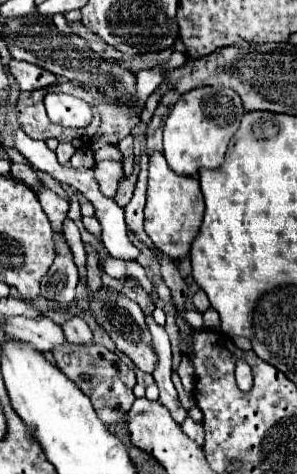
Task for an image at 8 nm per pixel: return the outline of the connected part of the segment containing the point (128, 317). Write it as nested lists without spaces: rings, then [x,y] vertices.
[[[106,285],[100,287],[98,291],[88,291],[88,301],[90,301],[90,311],[92,311],[96,323],[110,335],[110,339],[116,343],[118,351],[126,353],[138,369],[152,373],[154,365],[156,365],[156,355],[152,351],[150,331],[146,327],[144,313],[142,313],[140,305],[134,303],[132,299],[124,297],[120,291],[106,287]]]

